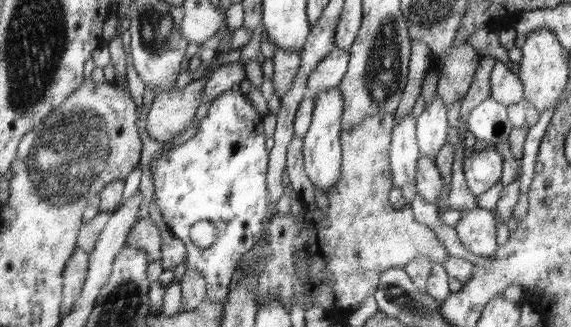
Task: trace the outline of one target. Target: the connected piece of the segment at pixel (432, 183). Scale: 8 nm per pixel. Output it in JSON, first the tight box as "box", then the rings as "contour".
{"box":[416,154,443,207],"contour":[[[420,154],[417,162],[416,186],[418,194],[427,203],[437,207],[441,191],[443,191],[443,176],[437,169],[435,158]]]}

